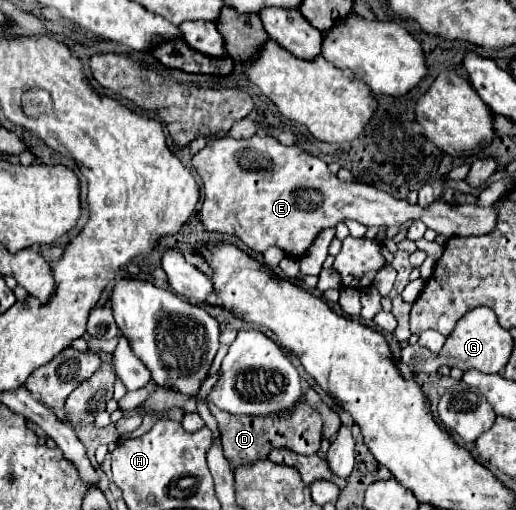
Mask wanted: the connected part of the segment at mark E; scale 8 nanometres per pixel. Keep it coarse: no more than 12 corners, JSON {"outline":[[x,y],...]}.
{"outline":[[224,135],[194,155],[200,221],[302,257],[354,219],[486,235],[496,207],[428,209],[278,139]]}

